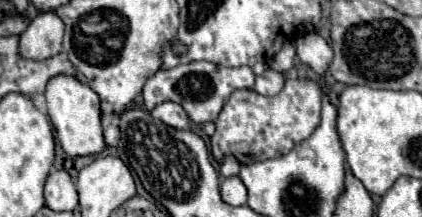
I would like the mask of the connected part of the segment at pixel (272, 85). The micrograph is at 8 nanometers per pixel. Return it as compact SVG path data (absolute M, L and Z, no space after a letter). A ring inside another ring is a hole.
M267 69L263 75L259 75L255 79L255 85L253 85L253 91L259 93L259 95L275 95L283 89L283 83L285 83L285 77L273 69Z

